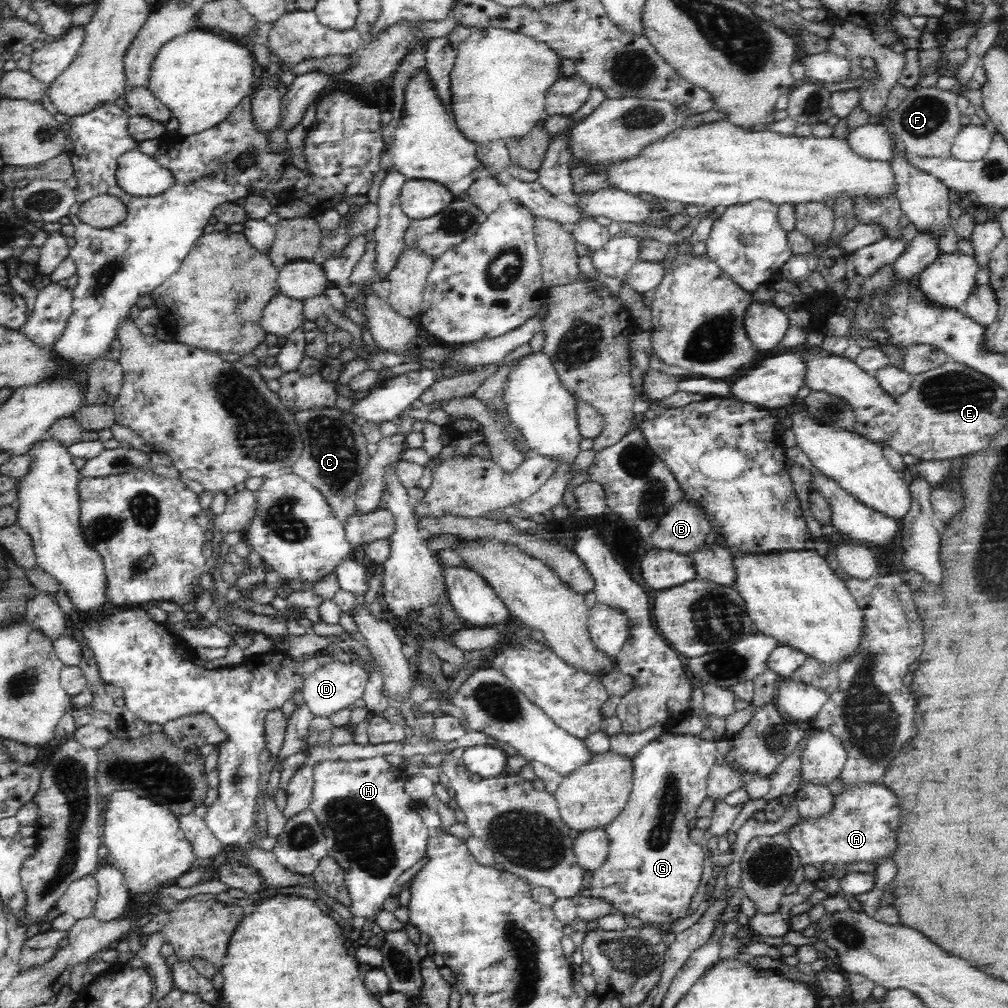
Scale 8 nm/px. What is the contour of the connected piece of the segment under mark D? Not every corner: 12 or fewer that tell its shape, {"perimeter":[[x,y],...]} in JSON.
{"perimeter":[[329,660],[303,678],[314,716],[350,707],[370,676],[363,663]]}

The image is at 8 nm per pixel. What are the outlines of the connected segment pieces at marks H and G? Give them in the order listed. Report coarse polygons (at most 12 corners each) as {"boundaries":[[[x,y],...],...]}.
{"boundaries":[[[383,756],[325,760],[309,808],[368,921],[425,855]],[[664,732],[632,758],[591,894],[631,923],[690,916],[688,822],[716,743]]]}

